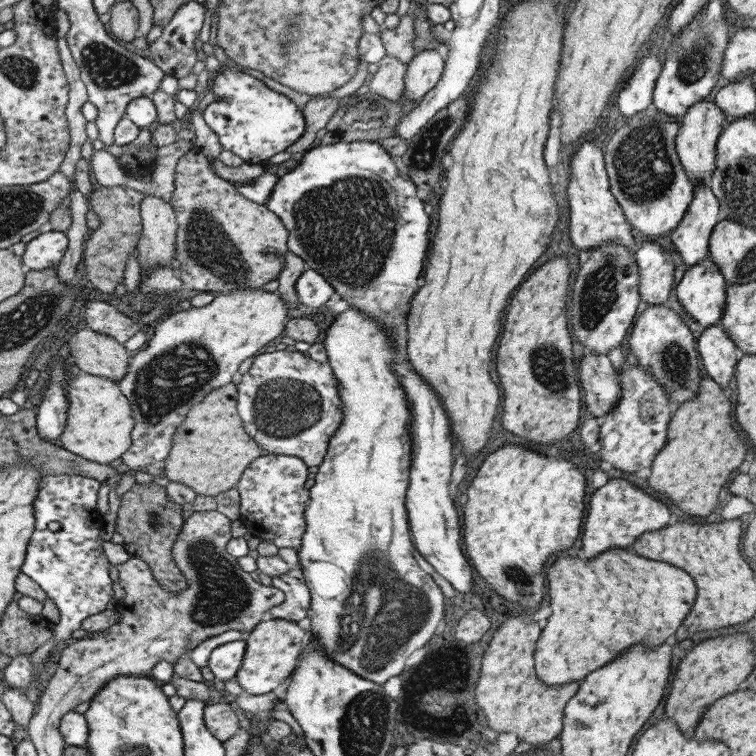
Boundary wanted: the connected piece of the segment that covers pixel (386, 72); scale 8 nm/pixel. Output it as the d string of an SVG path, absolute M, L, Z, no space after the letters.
M385 55L377 62L377 71L371 75L365 84L368 90L384 96L387 100L401 99L404 92L406 64L394 56Z

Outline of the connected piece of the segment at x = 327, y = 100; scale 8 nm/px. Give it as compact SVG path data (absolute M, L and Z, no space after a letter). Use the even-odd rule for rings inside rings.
M321 95L309 99L309 101L300 108L305 125L303 134L284 151L289 152L289 154L306 152L309 146L311 146L311 142L315 140L315 134L317 134L321 128L324 128L329 117L337 110L339 106L337 102L340 100L341 99L335 99L334 97L321 97Z

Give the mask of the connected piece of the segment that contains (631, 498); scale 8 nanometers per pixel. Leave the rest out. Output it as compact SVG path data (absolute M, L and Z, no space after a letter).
M609 479L605 485L593 490L587 502L587 516L581 528L583 556L593 558L611 546L627 548L644 532L666 526L669 518L669 509L661 501L656 501L624 479Z

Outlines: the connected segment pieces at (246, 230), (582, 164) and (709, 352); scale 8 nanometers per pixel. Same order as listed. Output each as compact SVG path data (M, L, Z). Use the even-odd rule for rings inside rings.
M197 148L189 149L174 168L170 204L177 224L174 238L174 263L183 286L200 292L228 293L235 289L256 289L277 278L287 254L287 231L279 218L265 205L255 204L241 196L236 186L219 178L210 165L210 158Z
M589 135L579 146L579 149L573 153L569 168L569 184L565 190L567 195L567 204L569 204L569 240L571 244L583 252L591 251L601 245L609 245L609 242L619 242L619 245L625 245L627 251L631 253L637 250L637 245L632 235L629 223L625 221L617 201L613 199L609 191L609 182L604 167L604 160L601 151L593 143L594 135Z
M717 325L705 328L696 344L702 372L721 388L727 388L737 364L735 353L739 352L738 348Z

